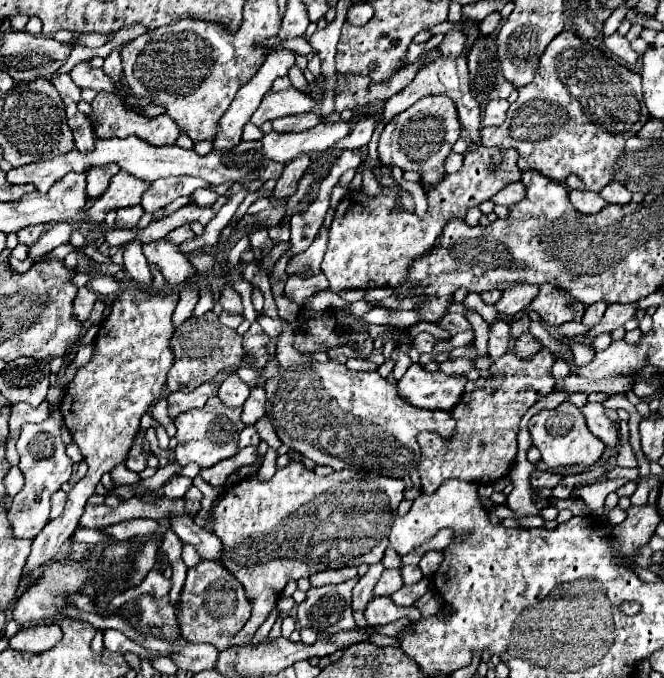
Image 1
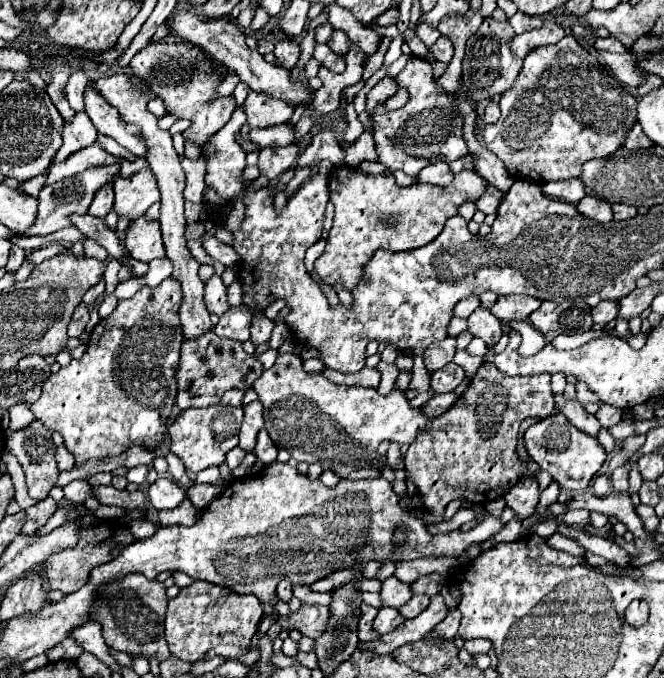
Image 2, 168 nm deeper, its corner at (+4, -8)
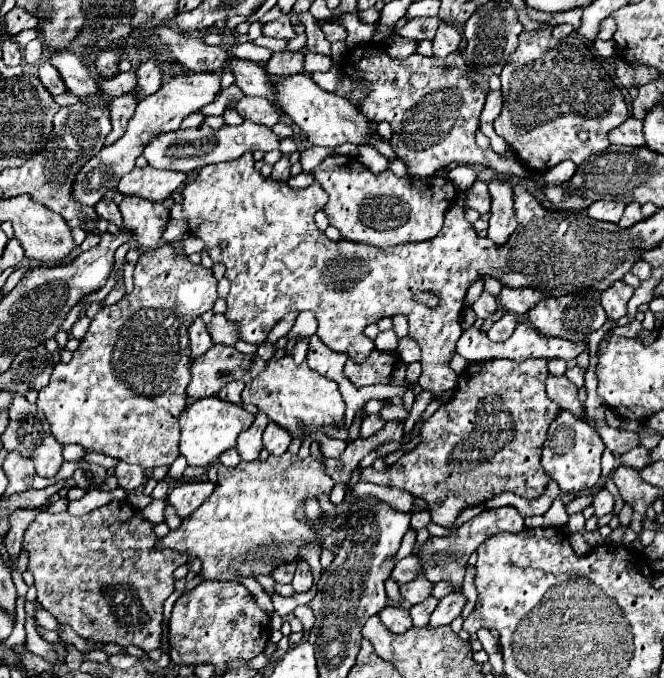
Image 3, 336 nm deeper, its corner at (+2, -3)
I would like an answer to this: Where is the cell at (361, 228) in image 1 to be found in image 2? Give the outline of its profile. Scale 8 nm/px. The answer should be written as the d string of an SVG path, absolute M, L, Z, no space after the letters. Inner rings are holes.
M337 166L329 174L329 200L335 206L335 220L333 220L333 228L329 230L327 248L325 248L323 256L315 262L319 276L327 284L341 280L341 284L347 290L351 290L357 284L357 280L361 278L361 270L363 270L365 262L369 262L369 258L375 254L375 250L385 248L391 252L403 252L403 250L411 250L411 248L419 248L423 244L429 244L431 240L435 240L439 236L439 232L443 230L443 224L451 216L457 214L457 208L465 200L475 202L477 194L481 194L481 190L485 190L485 186L487 184L481 182L479 174L473 170L463 170L463 172L455 174L455 178L449 186L443 186L437 190L437 186L433 186L433 184L413 184L413 186L401 188L395 184L393 176L363 174L351 166Z

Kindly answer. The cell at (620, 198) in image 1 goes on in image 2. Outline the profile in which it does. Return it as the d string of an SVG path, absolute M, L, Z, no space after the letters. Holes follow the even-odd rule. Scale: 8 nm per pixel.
M613 204L613 212L615 212L615 220L629 220L637 214L635 206L627 206L627 204Z

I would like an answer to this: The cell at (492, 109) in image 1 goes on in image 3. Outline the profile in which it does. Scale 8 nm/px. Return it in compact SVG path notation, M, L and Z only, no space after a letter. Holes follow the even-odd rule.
M489 91L483 113L481 113L481 123L493 123L501 113L501 105L503 105L501 91Z

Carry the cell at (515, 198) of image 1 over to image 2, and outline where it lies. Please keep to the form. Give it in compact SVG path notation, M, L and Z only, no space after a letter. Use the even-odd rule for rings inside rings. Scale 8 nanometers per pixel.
M487 186L485 192L479 196L479 200L475 200L477 210L481 210L483 214L495 214L499 204L501 204L501 194L497 194L497 190L493 190L493 186Z

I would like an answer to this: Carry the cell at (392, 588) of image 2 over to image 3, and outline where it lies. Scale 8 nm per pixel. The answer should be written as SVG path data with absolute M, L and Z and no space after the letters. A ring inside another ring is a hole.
M417 577L417 579L401 585L399 591L401 591L403 599L407 599L411 605L415 605L415 603L425 601L431 595L431 581L427 581L425 577Z

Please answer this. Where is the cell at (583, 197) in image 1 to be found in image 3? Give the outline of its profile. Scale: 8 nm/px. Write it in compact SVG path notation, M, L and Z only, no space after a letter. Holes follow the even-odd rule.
M595 201L587 207L587 213L597 219L597 221L609 221L609 223L619 223L623 215L625 205L619 201Z

